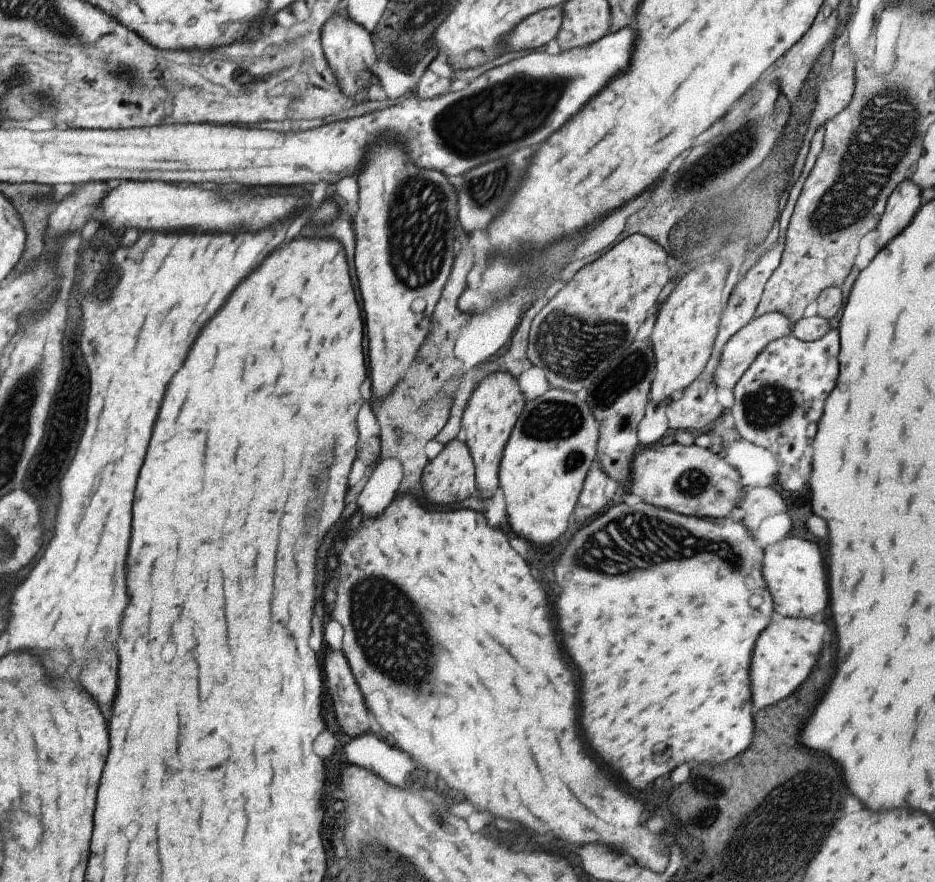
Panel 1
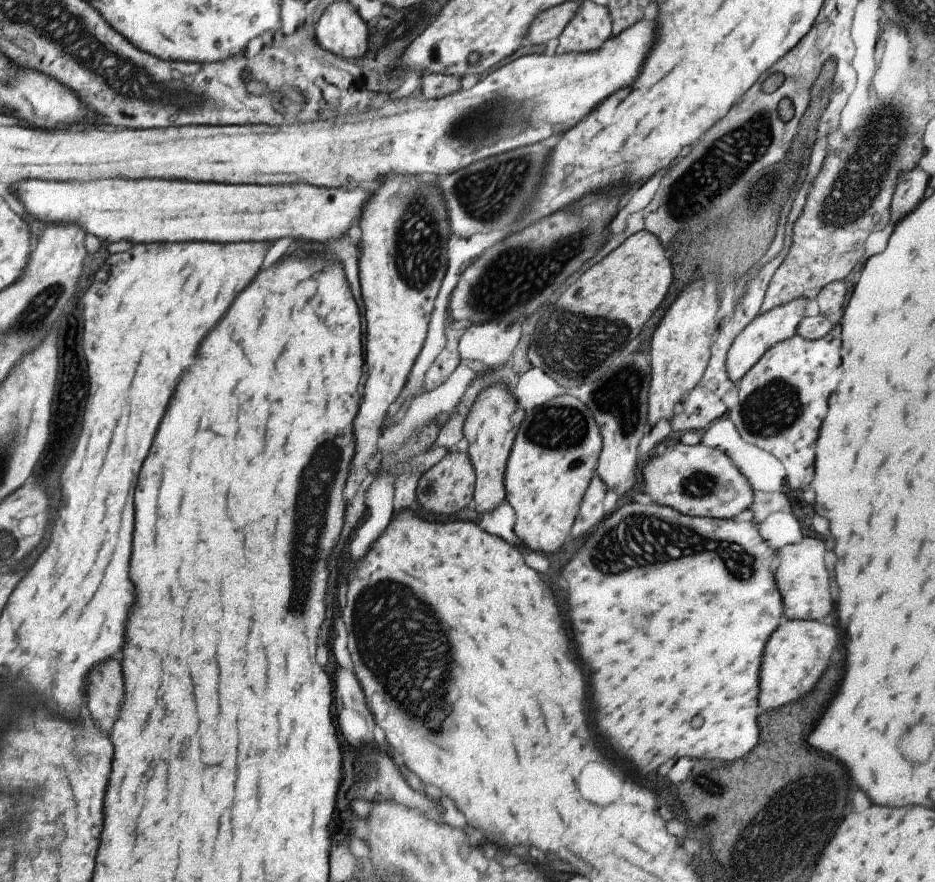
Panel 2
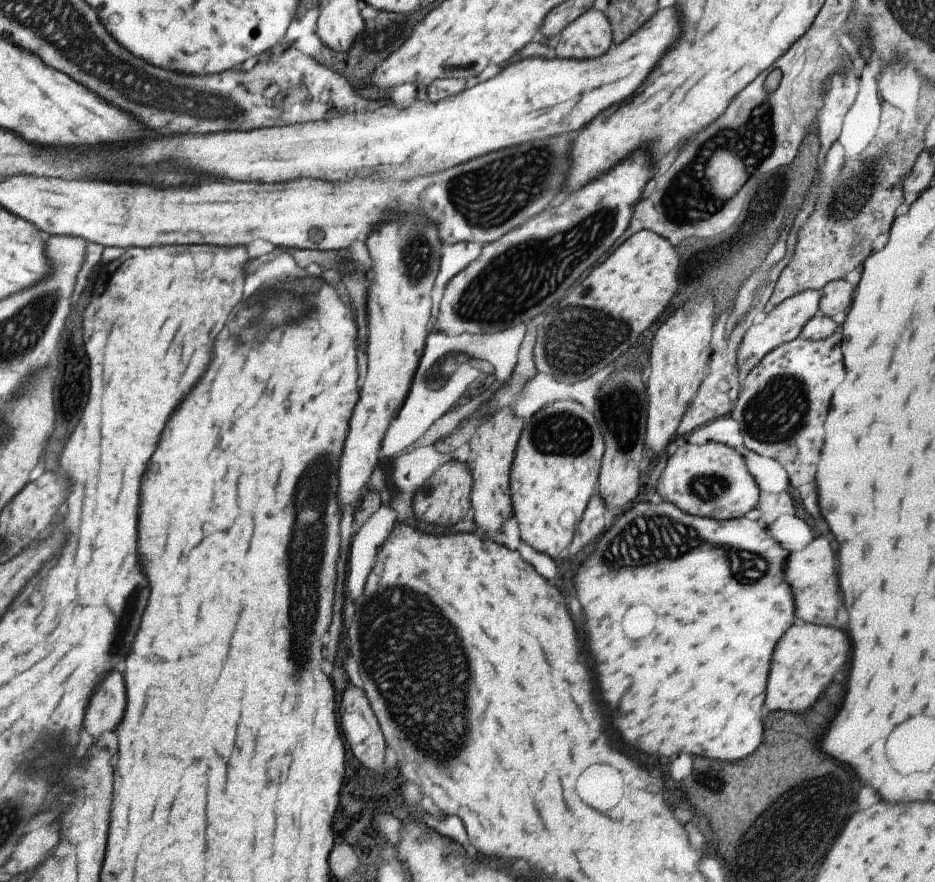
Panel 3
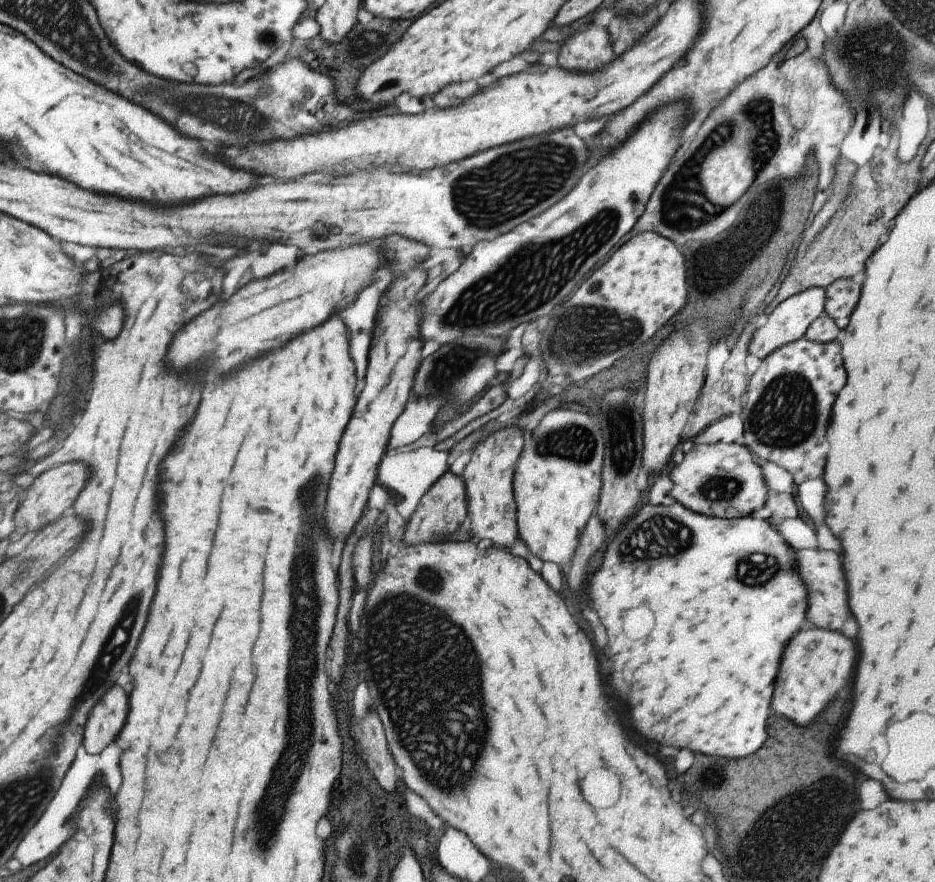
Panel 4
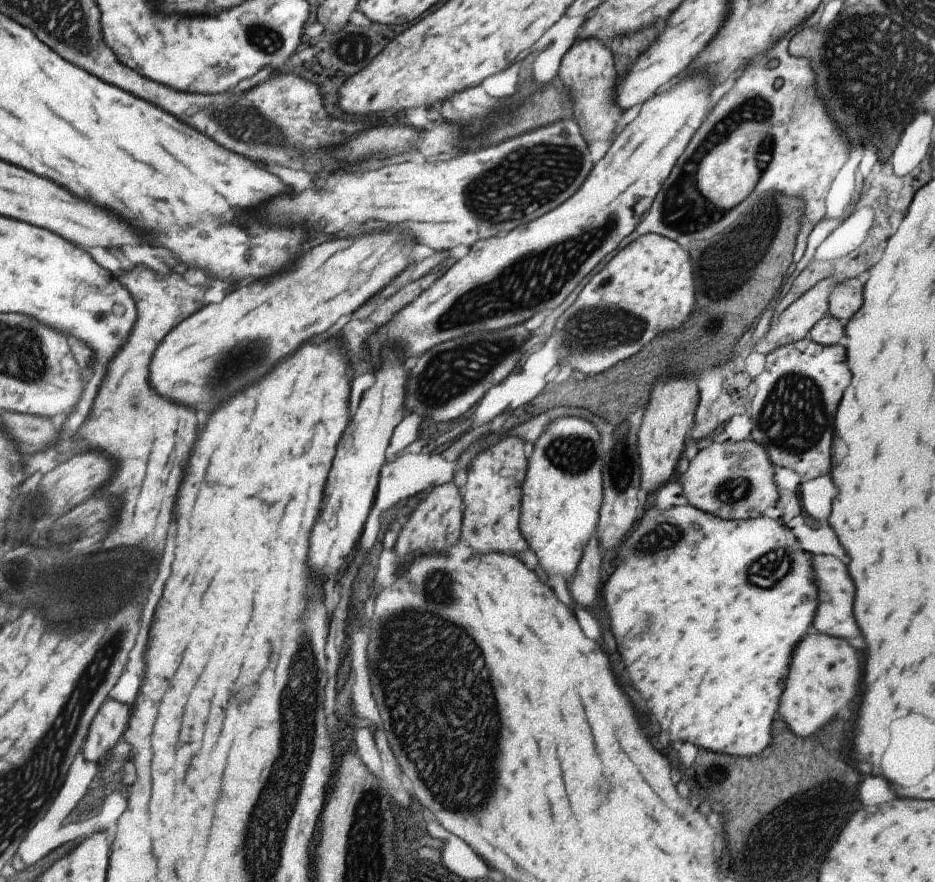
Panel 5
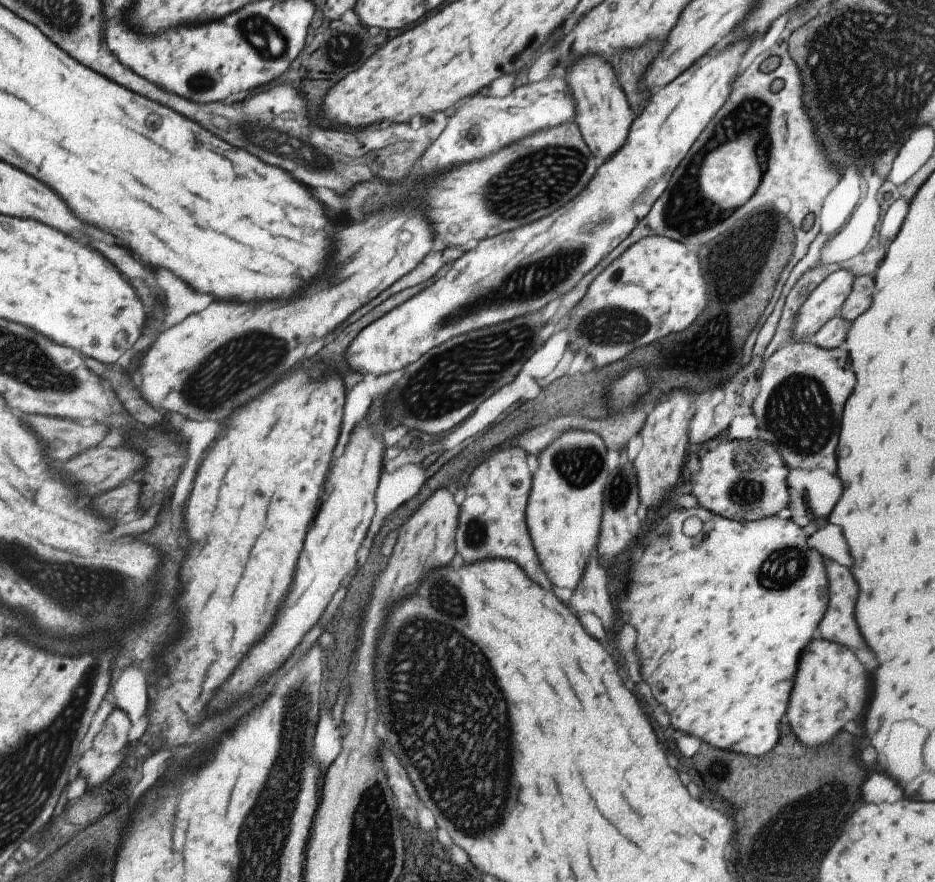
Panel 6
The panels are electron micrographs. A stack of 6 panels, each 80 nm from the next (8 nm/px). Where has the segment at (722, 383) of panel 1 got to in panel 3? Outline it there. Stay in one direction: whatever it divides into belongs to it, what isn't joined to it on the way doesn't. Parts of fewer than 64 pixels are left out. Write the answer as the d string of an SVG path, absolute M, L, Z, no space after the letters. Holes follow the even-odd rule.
M807 289L787 297L766 313L763 321L752 324L741 337L736 348L736 367L738 371L751 370L770 350L783 343L788 343L798 336L803 323L818 312L818 291Z

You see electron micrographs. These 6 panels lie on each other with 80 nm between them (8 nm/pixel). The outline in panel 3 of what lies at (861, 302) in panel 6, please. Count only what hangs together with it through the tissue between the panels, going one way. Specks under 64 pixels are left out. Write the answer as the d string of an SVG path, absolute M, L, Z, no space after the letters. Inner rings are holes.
M843 279L829 281L818 291L818 312L831 317L839 326L844 320L845 312L854 295L854 287Z

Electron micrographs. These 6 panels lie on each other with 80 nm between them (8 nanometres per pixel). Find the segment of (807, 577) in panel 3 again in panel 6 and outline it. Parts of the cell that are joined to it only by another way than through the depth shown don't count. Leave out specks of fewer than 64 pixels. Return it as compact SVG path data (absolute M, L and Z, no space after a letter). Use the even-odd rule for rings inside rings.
M833 560L823 562L823 570L827 576L827 608L817 628L823 640L837 642L849 648L863 648L865 642L855 626L853 606L857 598L857 584L853 582L847 568L835 564Z

